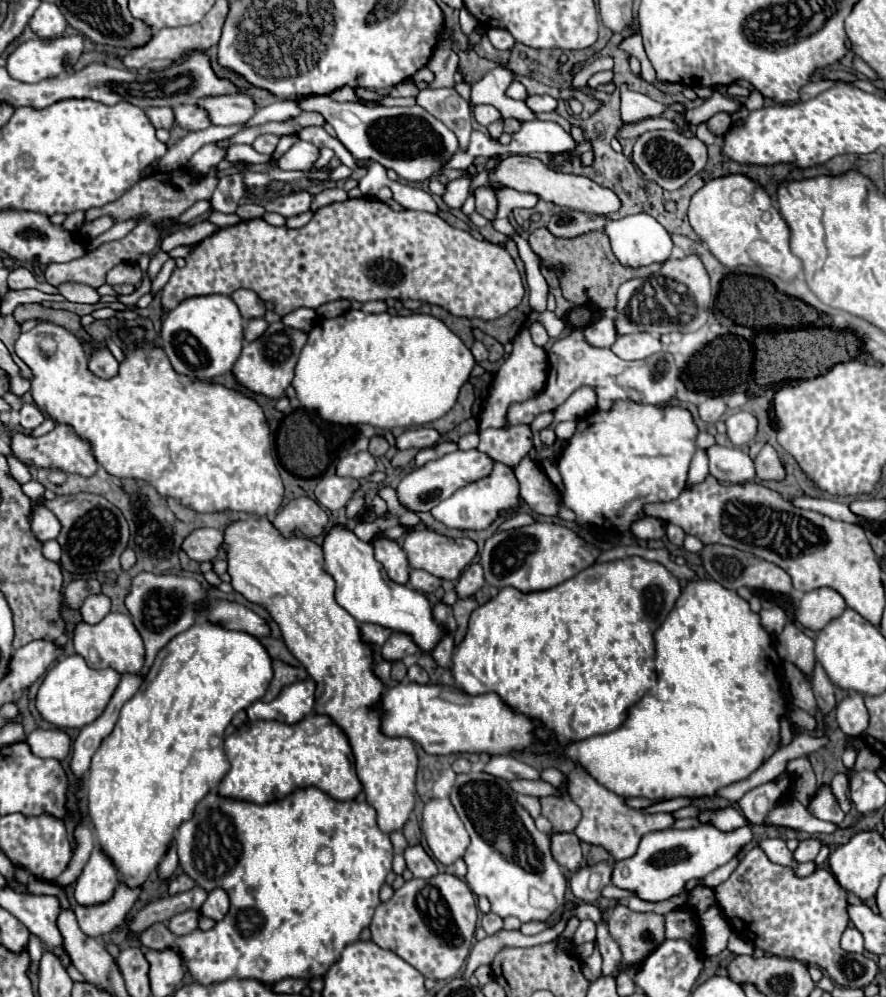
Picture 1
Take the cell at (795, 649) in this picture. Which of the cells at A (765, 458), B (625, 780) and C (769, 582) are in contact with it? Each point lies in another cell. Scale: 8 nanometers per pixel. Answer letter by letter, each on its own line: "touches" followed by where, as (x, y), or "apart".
A: apart
B: touches (777, 652)
C: apart

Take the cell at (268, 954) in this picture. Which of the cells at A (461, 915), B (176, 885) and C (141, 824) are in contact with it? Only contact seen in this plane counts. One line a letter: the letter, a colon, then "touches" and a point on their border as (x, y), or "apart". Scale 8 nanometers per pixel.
A: touches (373, 914)
B: touches (190, 876)
C: touches (189, 818)

